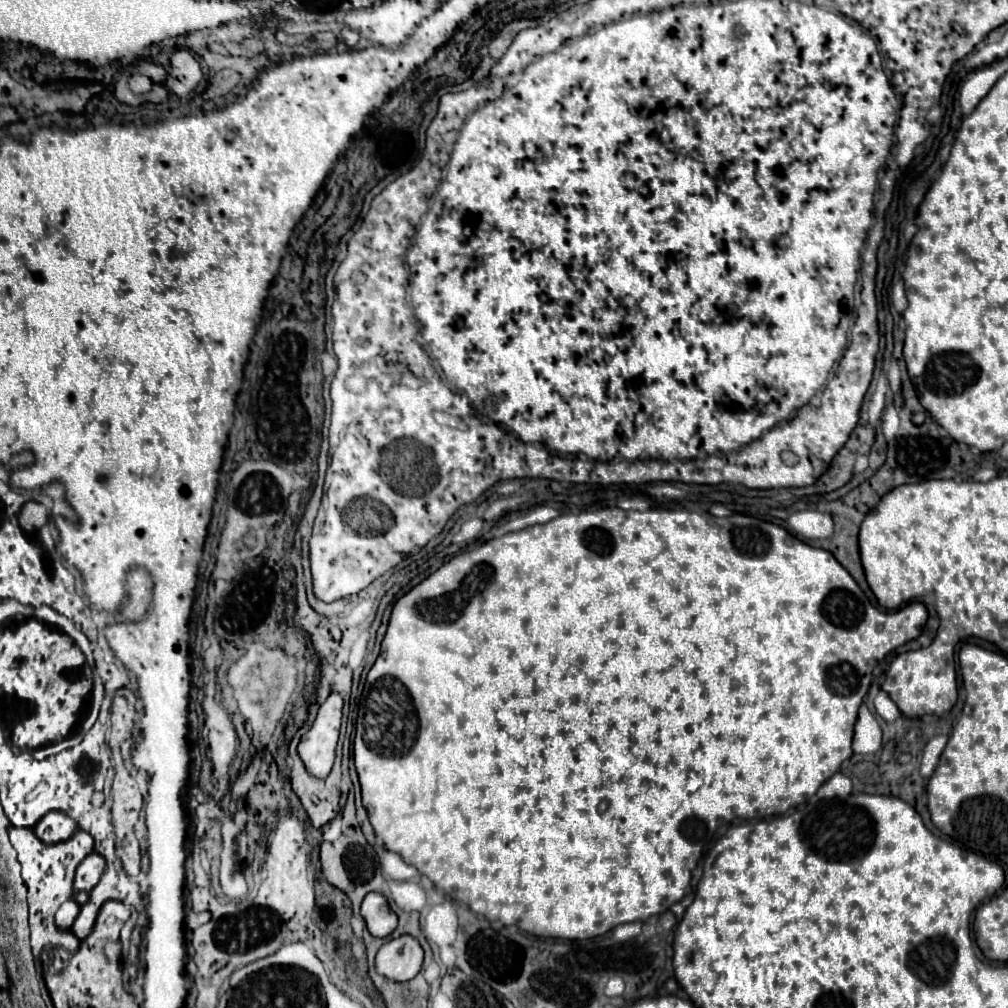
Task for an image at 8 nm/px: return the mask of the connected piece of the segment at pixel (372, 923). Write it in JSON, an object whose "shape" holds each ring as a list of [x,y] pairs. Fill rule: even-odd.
{"shape":[[[368,893],[364,897],[362,917],[364,917],[366,925],[368,925],[368,931],[374,937],[388,937],[398,925],[396,913],[390,909],[386,897],[380,895],[380,893]]]}

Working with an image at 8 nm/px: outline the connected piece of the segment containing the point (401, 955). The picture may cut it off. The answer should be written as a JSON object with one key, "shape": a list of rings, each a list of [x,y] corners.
{"shape":[[[402,935],[382,945],[376,957],[376,971],[390,981],[404,983],[420,973],[422,957],[420,943],[410,935]]]}

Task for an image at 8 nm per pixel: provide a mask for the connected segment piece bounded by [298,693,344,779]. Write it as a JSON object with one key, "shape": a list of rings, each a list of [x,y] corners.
{"shape":[[[332,693],[320,705],[316,721],[300,739],[298,755],[312,777],[324,779],[332,769],[342,719],[342,705],[342,697],[338,693]]]}

